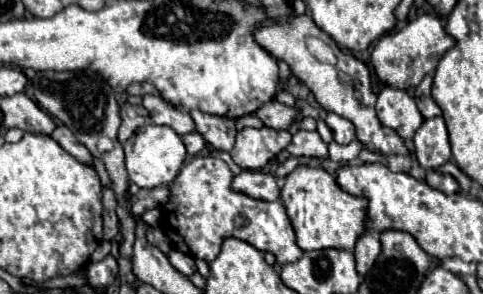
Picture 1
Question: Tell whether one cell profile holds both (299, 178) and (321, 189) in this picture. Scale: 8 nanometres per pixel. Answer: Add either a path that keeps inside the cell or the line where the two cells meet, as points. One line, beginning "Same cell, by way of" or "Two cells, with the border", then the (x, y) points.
Same cell, by way of (317, 174)

